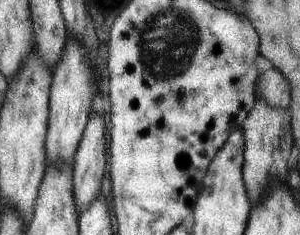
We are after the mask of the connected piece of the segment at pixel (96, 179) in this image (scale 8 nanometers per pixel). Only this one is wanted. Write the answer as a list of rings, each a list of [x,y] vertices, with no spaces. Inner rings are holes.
[[[100,109],[96,110],[95,115],[90,118],[90,123],[86,127],[86,133],[83,134],[82,142],[78,145],[77,157],[74,158],[72,163],[74,168],[74,195],[80,208],[80,213],[83,207],[87,207],[89,203],[93,203],[97,199],[101,189],[101,179],[103,179],[103,173],[105,173],[105,147],[103,147],[105,145],[105,123],[103,123],[103,119],[99,115],[103,115]]]

